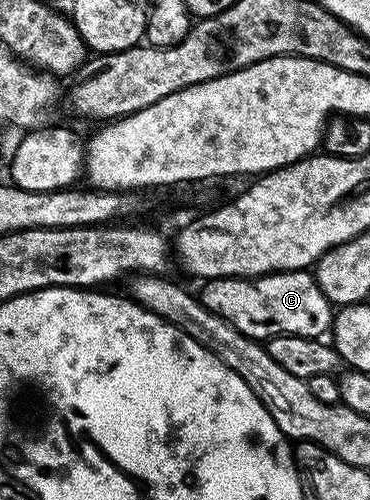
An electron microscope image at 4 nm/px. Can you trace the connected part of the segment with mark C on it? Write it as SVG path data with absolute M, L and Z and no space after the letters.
M294 269L284 273L265 273L261 277L213 277L206 282L201 292L201 300L213 315L221 315L237 327L245 335L255 338L256 341L266 342L269 337L276 337L282 333L296 333L302 337L322 338L330 330L333 320L333 306L315 282L314 272L305 269Z

